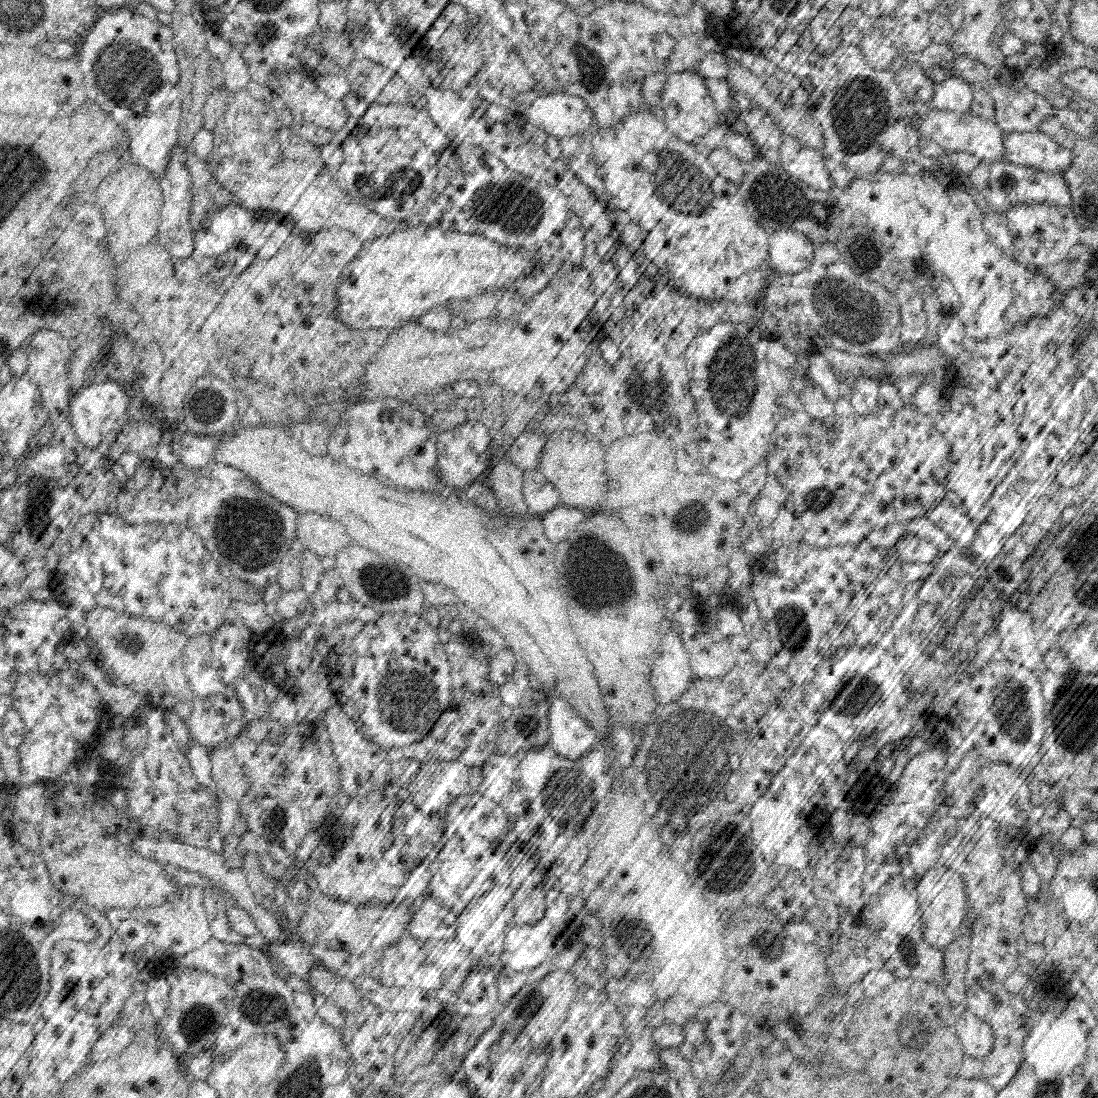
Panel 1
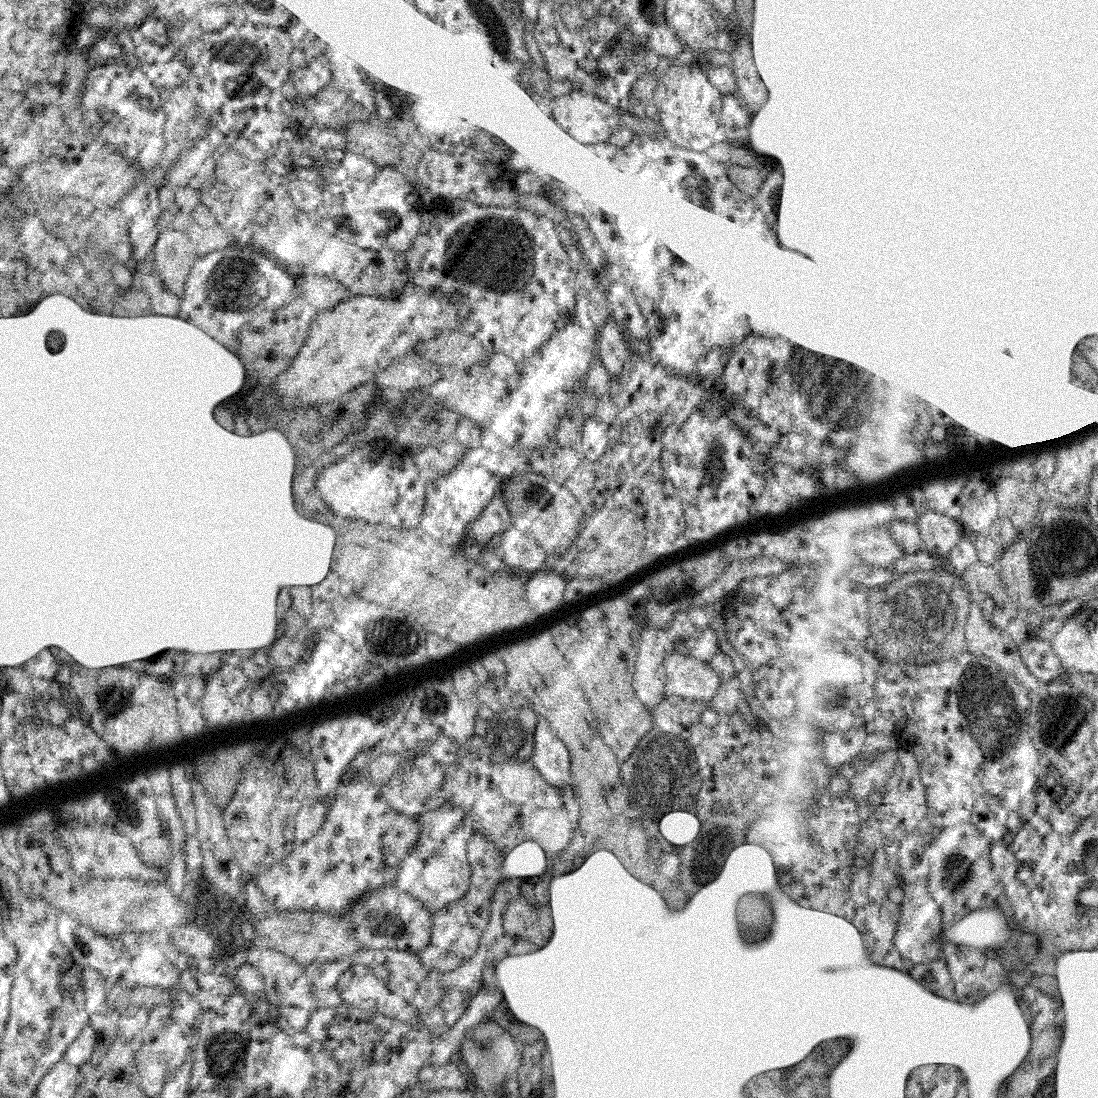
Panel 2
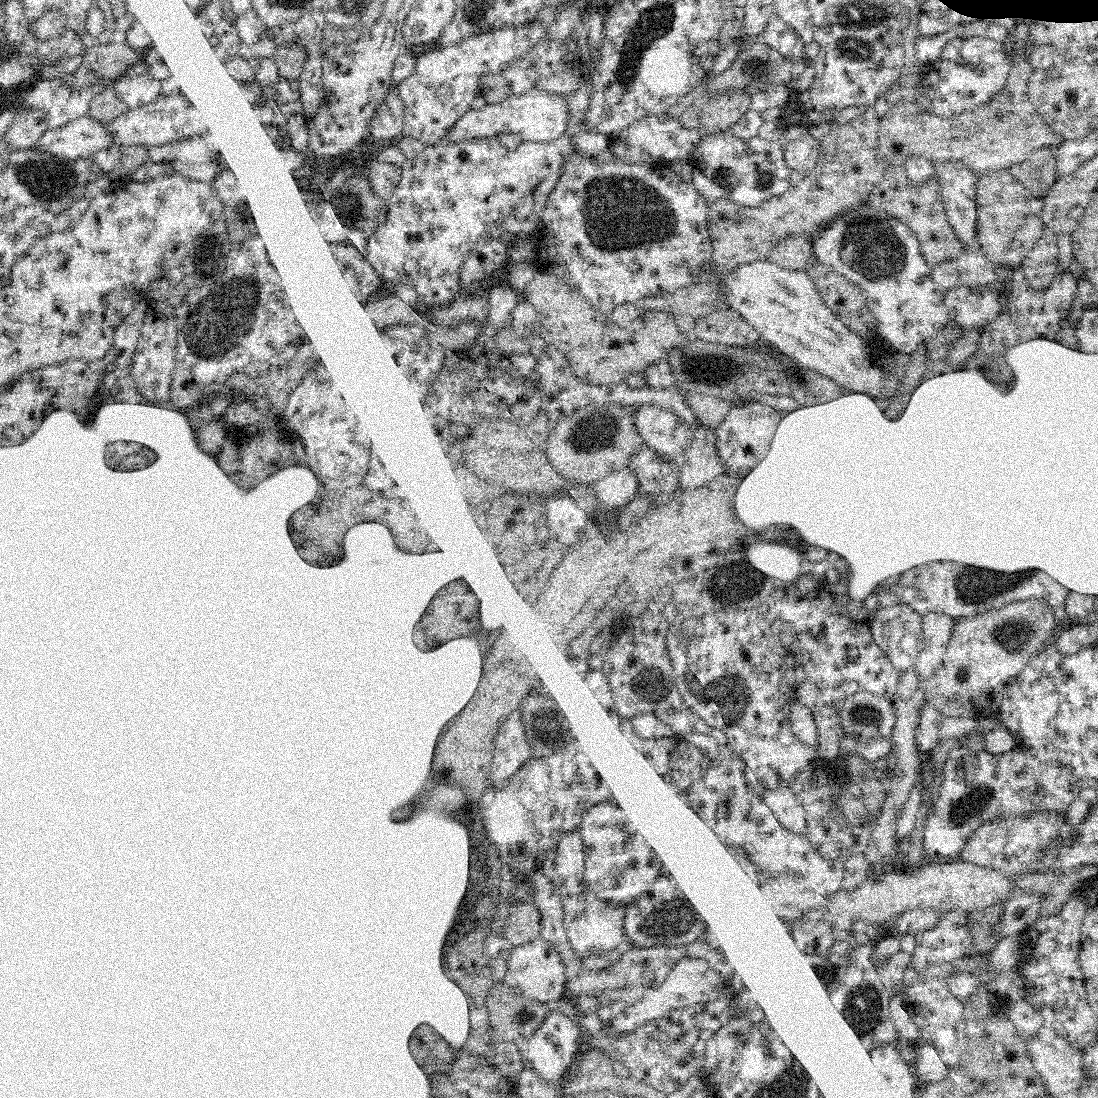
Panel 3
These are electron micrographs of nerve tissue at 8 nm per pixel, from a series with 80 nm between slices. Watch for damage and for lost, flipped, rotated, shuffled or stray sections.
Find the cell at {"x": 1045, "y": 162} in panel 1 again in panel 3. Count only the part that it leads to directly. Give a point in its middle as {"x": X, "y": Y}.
{"x": 79, "y": 139}

